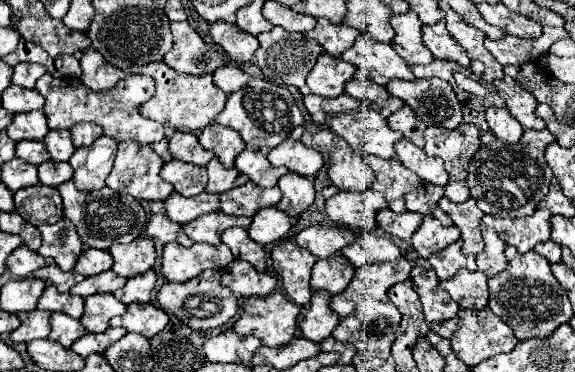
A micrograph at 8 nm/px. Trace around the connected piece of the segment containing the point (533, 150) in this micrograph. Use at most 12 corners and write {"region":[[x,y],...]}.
{"region":[[524,130],[518,144],[478,148],[466,184],[482,212],[530,216],[552,170],[556,138]]}

